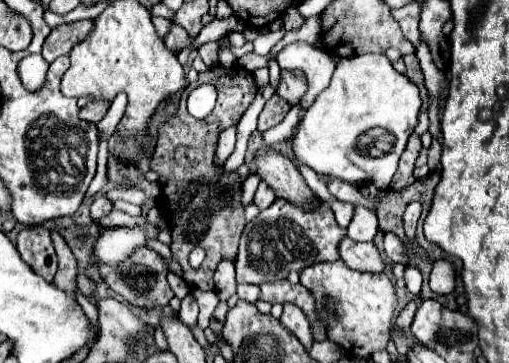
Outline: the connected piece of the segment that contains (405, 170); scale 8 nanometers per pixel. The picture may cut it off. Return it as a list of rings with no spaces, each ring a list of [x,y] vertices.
[[[413,133],[409,137],[409,143],[401,155],[401,161],[399,161],[399,169],[391,181],[391,187],[393,189],[403,189],[405,185],[411,185],[415,181],[413,177],[413,167],[415,167],[415,159],[419,155],[419,149],[421,149],[421,139],[417,137],[417,133]]]

